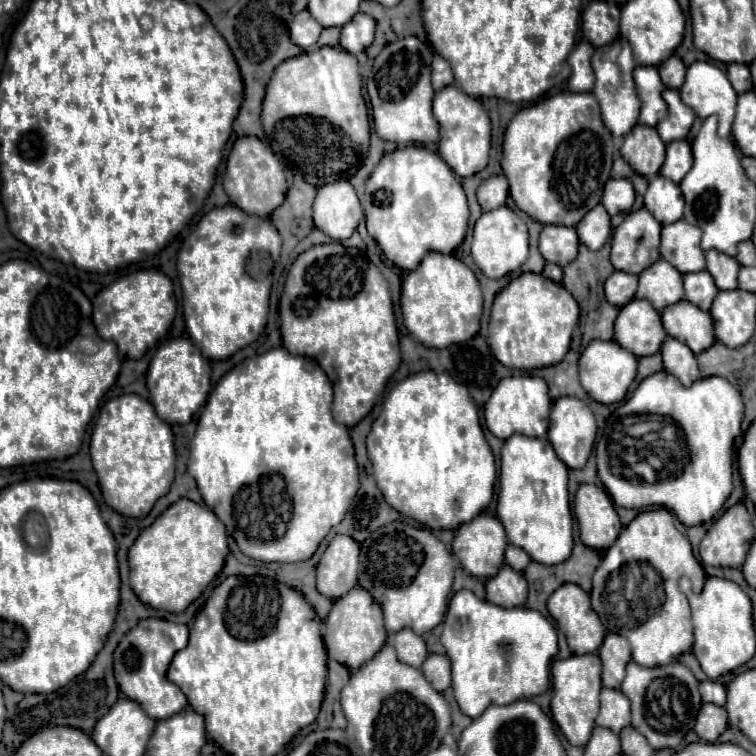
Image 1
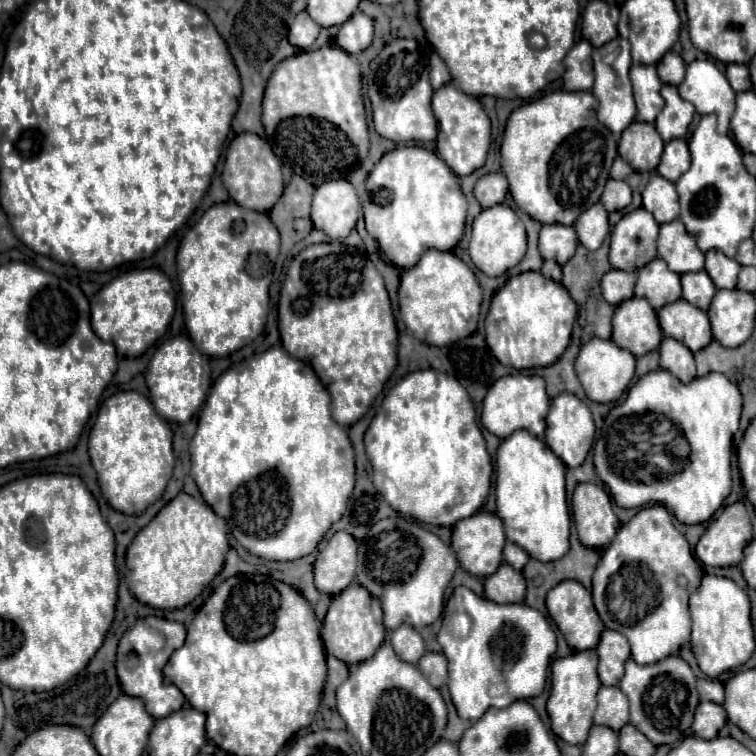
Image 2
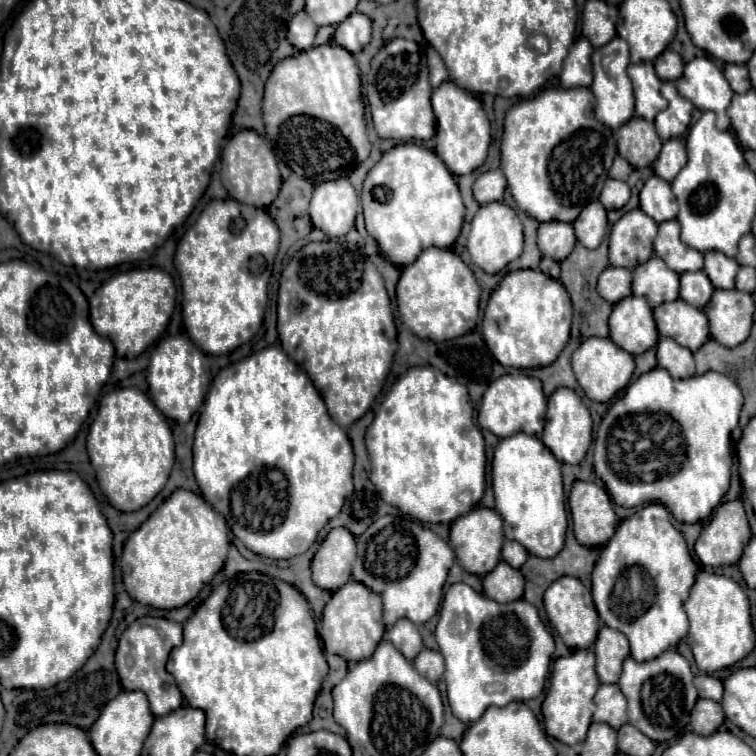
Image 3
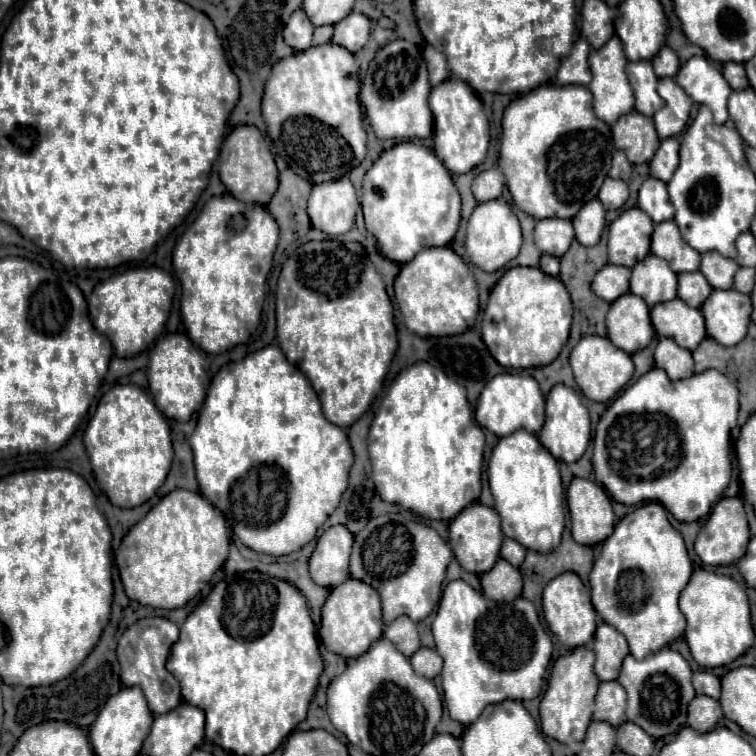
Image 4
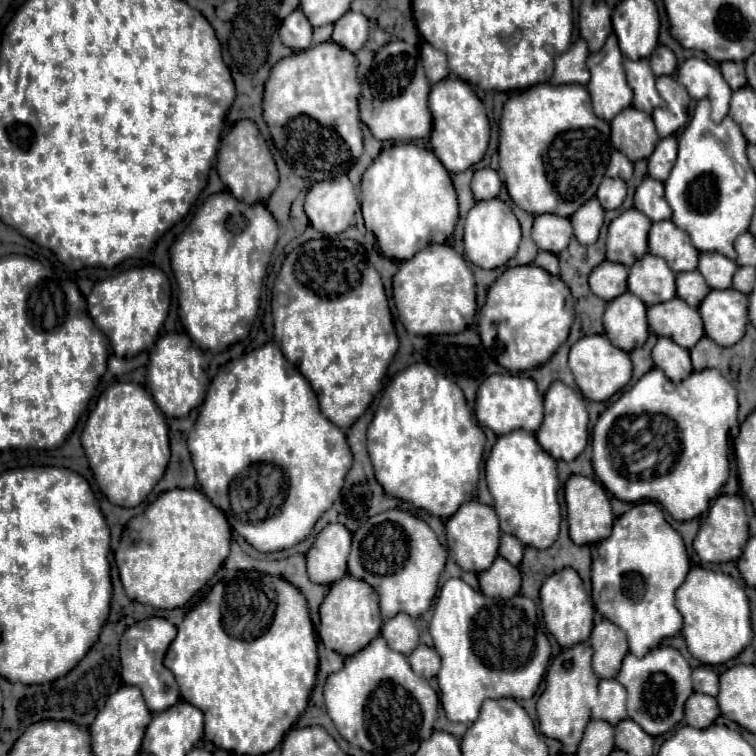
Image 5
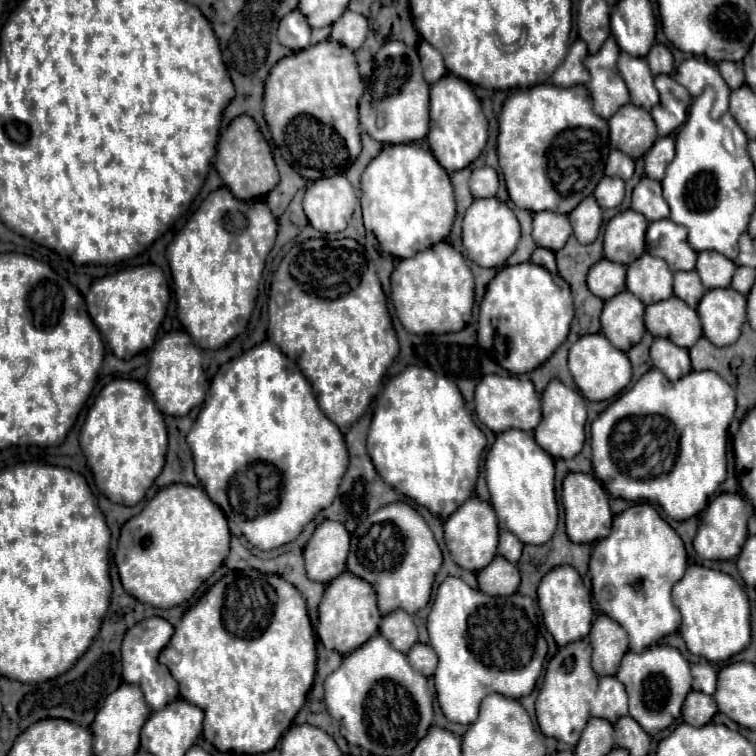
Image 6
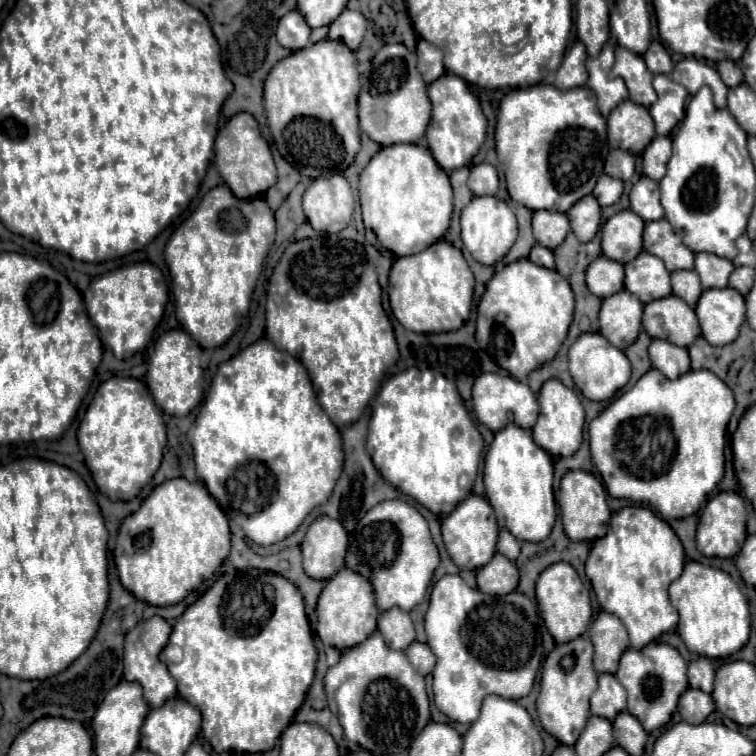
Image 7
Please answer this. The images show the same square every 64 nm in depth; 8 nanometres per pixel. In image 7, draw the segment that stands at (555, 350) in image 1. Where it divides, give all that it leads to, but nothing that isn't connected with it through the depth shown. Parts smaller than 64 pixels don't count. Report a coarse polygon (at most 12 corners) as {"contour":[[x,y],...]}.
{"contour":[[518,260],[478,304],[476,342],[524,380],[568,336],[574,294]]}

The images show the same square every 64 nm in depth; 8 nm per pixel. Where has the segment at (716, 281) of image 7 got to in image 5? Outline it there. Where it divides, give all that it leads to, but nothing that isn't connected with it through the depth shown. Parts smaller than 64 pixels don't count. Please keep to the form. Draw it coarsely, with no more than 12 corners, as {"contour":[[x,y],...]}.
{"contour":[[718,252],[700,254],[710,288],[728,288],[738,264]]}

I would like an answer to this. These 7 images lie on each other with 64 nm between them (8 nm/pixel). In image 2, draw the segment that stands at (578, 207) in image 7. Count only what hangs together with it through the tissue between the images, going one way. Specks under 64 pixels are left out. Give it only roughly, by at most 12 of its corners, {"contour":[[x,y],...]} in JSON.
{"contour":[[596,202],[574,228],[580,244],[598,250],[610,234],[606,208]]}

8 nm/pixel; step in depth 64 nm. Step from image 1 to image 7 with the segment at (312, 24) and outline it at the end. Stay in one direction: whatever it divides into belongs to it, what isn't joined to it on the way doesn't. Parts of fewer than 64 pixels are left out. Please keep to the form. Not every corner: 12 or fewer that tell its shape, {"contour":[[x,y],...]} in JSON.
{"contour":[[298,10],[280,18],[278,42],[288,50],[308,46],[310,28]]}

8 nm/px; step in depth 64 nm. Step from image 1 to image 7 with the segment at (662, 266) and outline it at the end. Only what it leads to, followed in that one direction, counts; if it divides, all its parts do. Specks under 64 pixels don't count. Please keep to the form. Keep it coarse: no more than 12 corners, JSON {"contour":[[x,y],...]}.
{"contour":[[642,252],[626,268],[626,290],[640,302],[672,294],[664,262]]}

